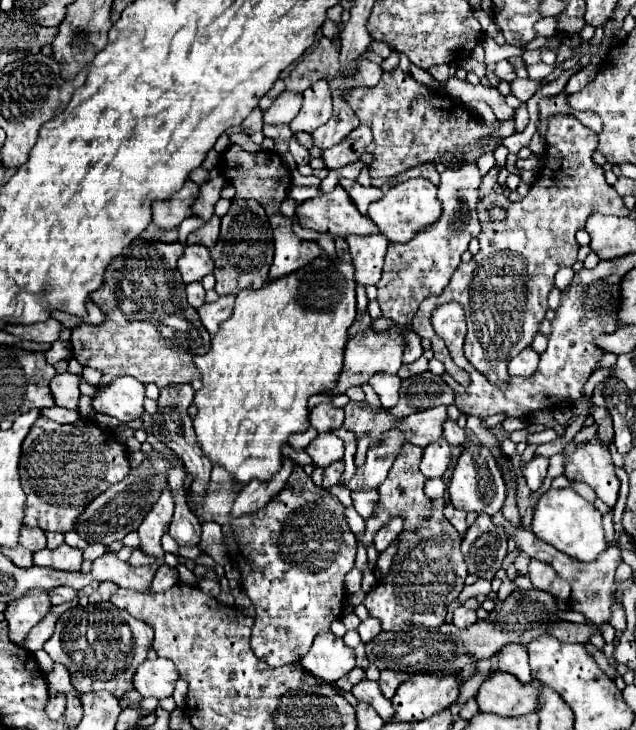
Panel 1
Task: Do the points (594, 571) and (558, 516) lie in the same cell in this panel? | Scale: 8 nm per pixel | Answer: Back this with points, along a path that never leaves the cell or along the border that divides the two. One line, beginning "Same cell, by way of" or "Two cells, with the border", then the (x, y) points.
Two cells, with the border (556, 548), (559, 552), (563, 552), (563, 554), (567, 554), (571, 558), (576, 558), (579, 562), (586, 563), (594, 562), (604, 551)

